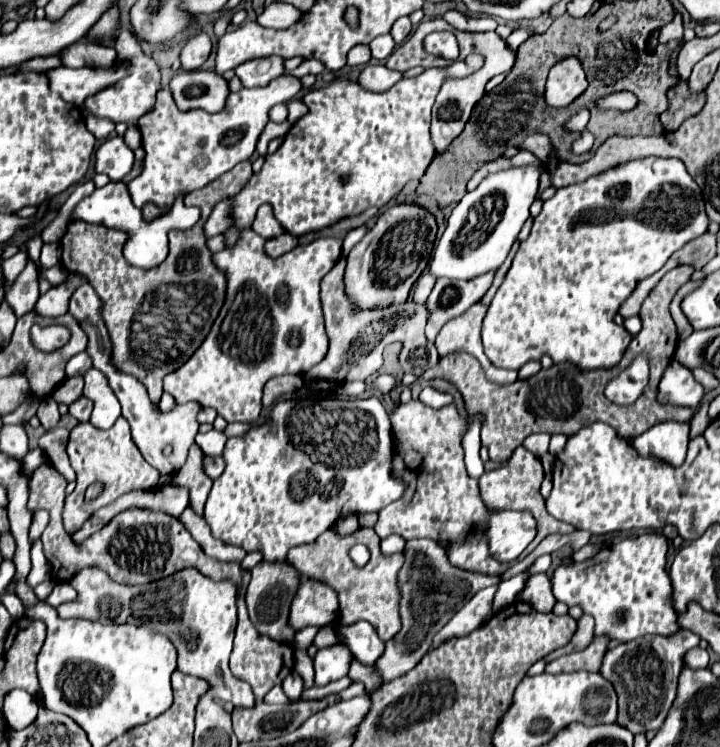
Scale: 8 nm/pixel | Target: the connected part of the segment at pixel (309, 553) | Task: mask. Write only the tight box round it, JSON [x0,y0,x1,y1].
[288,527,404,641]

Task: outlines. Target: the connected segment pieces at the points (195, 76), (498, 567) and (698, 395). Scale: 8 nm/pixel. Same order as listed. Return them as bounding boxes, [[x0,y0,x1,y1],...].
[[170,71,228,113],[448,537,514,575],[658,363,704,409]]

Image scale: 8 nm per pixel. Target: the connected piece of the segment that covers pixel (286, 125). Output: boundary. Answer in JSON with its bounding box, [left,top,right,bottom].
[256,121,292,158]

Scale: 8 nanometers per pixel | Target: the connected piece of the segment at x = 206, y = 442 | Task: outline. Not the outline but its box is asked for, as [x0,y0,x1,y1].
[195,431,226,457]

